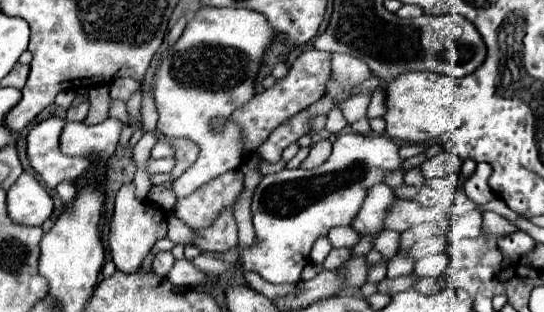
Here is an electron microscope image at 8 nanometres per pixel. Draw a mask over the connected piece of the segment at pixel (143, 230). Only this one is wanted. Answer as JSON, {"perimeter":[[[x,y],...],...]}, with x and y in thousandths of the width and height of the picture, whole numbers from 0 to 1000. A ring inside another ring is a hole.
{"perimeter":[[[244,587],[226,593],[211,638],[211,683],[200,728],[200,792],[208,843],[226,875],[246,875],[256,869],[263,830],[274,817],[289,766],[300,766],[307,753],[307,696],[296,670],[278,663],[278,644],[252,644],[248,638],[248,599]]]}

